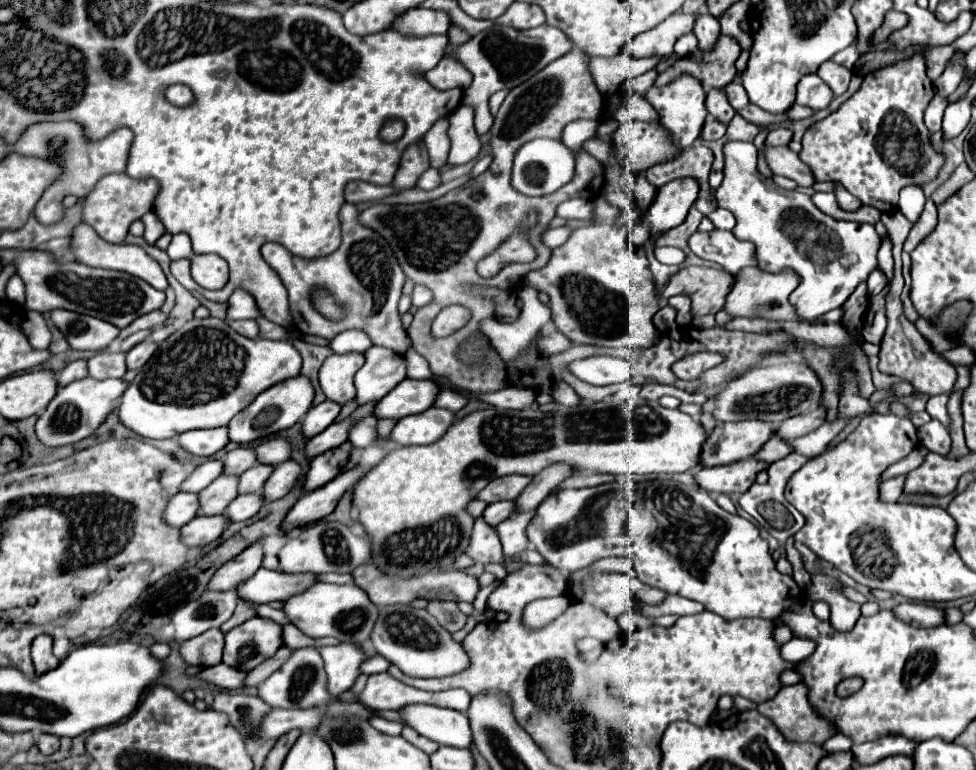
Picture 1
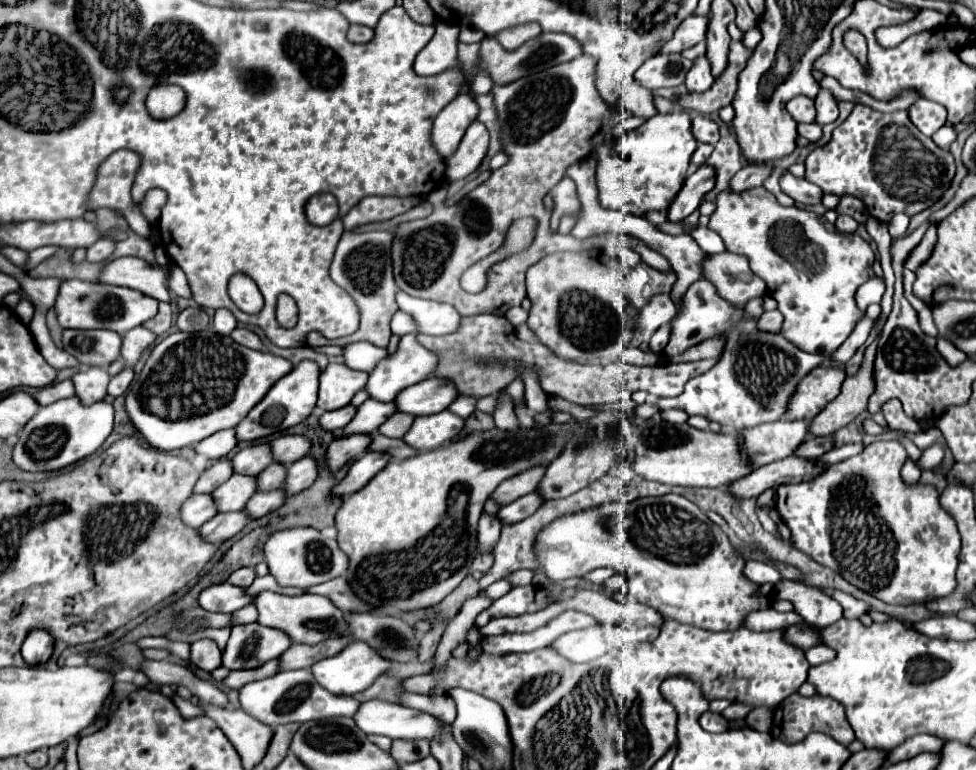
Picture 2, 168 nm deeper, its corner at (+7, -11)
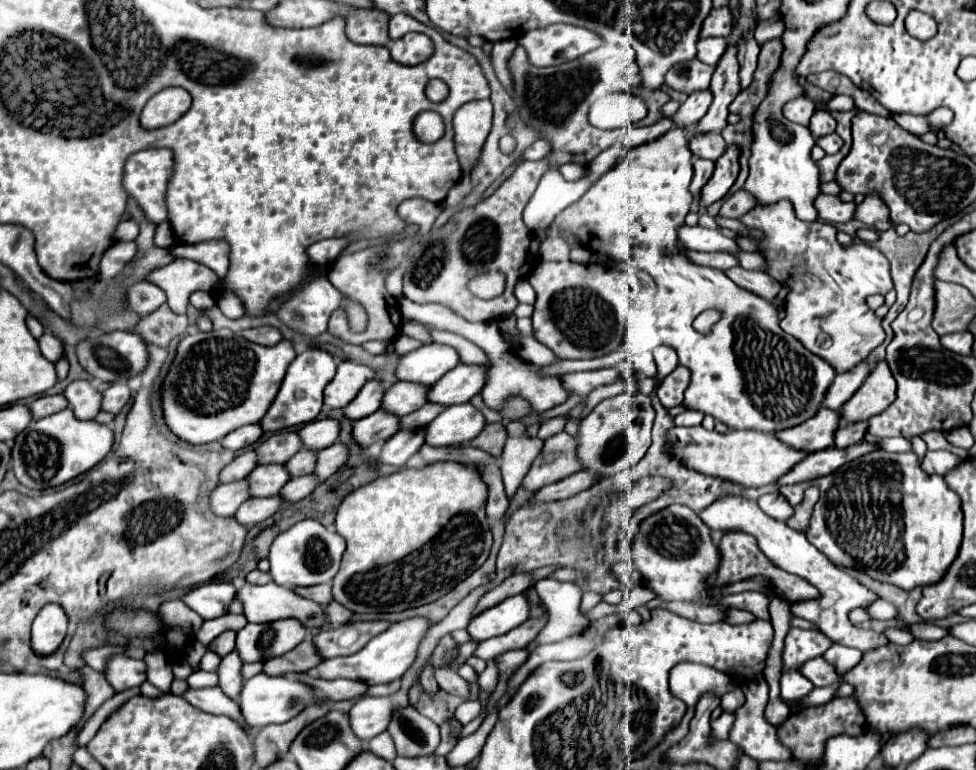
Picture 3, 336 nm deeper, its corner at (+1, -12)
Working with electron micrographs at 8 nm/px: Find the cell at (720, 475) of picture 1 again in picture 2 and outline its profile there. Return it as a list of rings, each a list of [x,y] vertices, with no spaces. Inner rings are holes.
[[[788,457],[788,459],[780,459],[780,461],[754,469],[752,473],[736,479],[726,489],[738,499],[750,499],[750,497],[758,497],[766,489],[772,489],[778,485],[800,483],[804,479],[812,479],[820,471],[822,471],[822,467],[816,465],[816,461]]]

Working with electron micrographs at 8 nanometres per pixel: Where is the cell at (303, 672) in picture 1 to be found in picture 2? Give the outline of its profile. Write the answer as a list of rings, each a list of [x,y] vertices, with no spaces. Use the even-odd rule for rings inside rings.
[[[310,669],[284,671],[274,677],[248,683],[240,689],[240,705],[242,709],[256,717],[258,721],[278,727],[286,723],[306,723],[312,719],[328,719],[328,717],[352,717],[356,715],[360,703],[354,697],[332,695],[324,687],[320,687]]]

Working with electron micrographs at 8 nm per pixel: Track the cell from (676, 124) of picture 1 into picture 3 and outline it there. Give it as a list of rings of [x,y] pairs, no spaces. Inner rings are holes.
[[[672,128],[658,140],[630,150],[624,160],[610,168],[604,176],[600,176],[578,202],[562,210],[554,218],[552,228],[538,232],[538,236],[550,238],[570,234],[578,240],[580,248],[628,262],[634,268],[650,274],[658,288],[660,318],[656,322],[656,328],[660,340],[662,344],[672,346],[680,358],[680,364],[690,370],[690,384],[684,392],[684,404],[688,408],[710,414],[734,430],[750,428],[762,432],[778,432],[798,426],[818,412],[826,390],[834,382],[834,374],[818,374],[814,362],[806,362],[806,348],[778,326],[778,308],[774,304],[738,288],[722,270],[694,264],[684,254],[686,248],[678,240],[678,228],[684,224],[694,200],[690,194],[692,154],[688,150],[686,136],[688,132],[684,128]],[[708,308],[722,310],[722,318],[712,328],[712,332],[704,336],[690,330],[694,316]]]

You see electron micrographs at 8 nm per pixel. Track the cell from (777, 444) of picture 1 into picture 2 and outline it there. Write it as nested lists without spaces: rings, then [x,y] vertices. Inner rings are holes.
[[[808,437],[802,445],[800,451],[796,451],[796,455],[800,455],[802,459],[820,459],[826,451],[832,449],[832,437]]]

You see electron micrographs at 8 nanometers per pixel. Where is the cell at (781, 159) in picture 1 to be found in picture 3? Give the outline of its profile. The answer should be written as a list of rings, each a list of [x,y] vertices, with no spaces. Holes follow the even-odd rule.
[[[820,194],[814,204],[816,210],[820,212],[820,220],[826,220],[830,224],[844,224],[854,220],[854,210],[856,210],[854,202],[842,202],[836,196]]]

